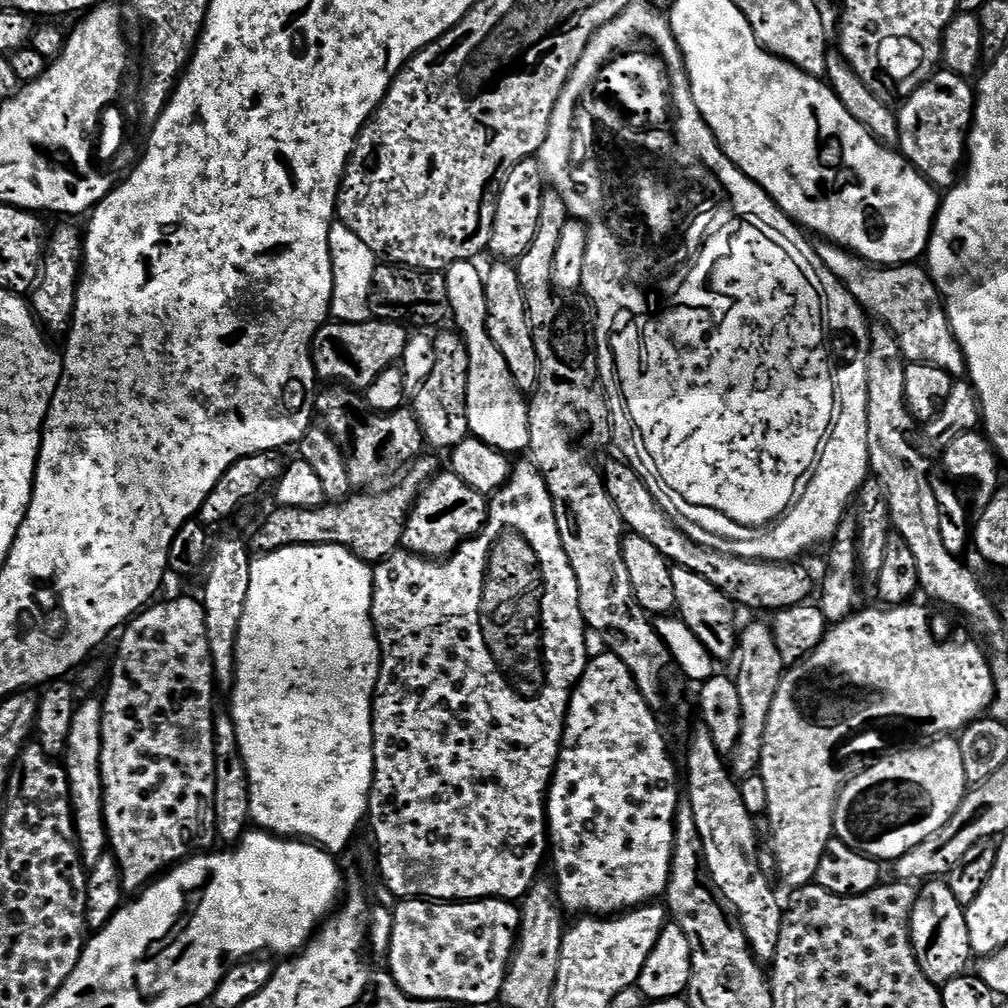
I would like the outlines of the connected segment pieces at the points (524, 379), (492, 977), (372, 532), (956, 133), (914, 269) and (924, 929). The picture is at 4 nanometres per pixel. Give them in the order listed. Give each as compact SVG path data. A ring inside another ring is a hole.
M496 262L484 277L486 306L488 307L488 328L490 338L502 352L510 366L514 382L525 394L531 394L540 386L540 363L538 350L534 346L532 324L528 321L526 298L522 294L520 273L511 263Z
M400 900L392 916L387 971L415 1000L449 1000L452 1004L492 1004L500 1000L508 963L520 935L520 910L511 900Z
M420 458L411 465L408 477L400 488L380 490L360 490L344 500L325 502L320 508L302 510L301 508L273 507L273 512L260 524L260 529L250 539L253 553L277 552L286 546L330 546L337 544L350 550L360 560L375 566L392 556L404 542L404 527L417 496L428 481L437 475L438 467L432 460Z
M937 70L898 108L898 151L937 190L947 190L957 183L958 173L966 160L968 134L976 111L976 93L973 85L968 84L971 83L963 76Z
M827 242L817 243L815 250L818 258L822 258L822 266L834 274L837 282L844 285L856 303L865 310L873 308L875 319L900 339L908 364L938 366L938 370L946 370L954 378L967 373L966 358L954 338L944 302L927 267L916 262L895 264L893 268L873 266L860 256Z
M933 878L923 888L918 896L916 910L912 913L912 945L918 966L922 966L922 974L926 974L930 982L943 986L946 982L965 975L973 963L970 926L966 926L965 905L954 898L948 883L943 879Z

